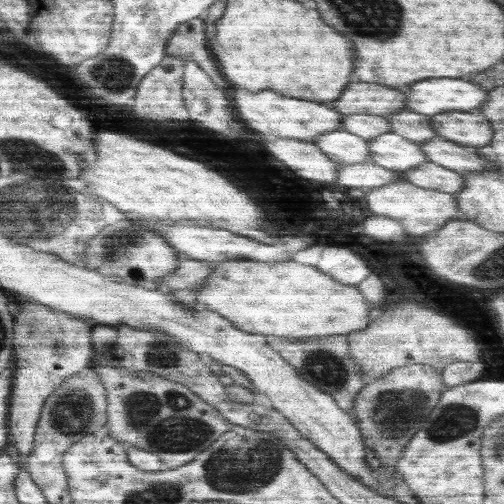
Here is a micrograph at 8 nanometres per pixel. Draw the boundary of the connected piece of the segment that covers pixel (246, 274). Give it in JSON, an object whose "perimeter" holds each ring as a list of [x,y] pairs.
{"perimeter":[[[226,260],[222,261],[222,264],[218,264],[214,268],[214,272],[210,274],[210,278],[205,281],[205,283],[196,291],[196,301],[200,304],[205,304],[208,306],[210,311],[215,311],[217,314],[222,315],[224,318],[227,318],[236,328],[245,330],[246,332],[257,334],[257,335],[276,335],[286,338],[293,339],[303,339],[308,337],[317,337],[317,336],[332,336],[332,335],[347,335],[349,332],[354,332],[354,330],[360,330],[360,328],[366,328],[368,322],[372,318],[373,310],[370,310],[372,306],[366,304],[364,296],[358,292],[356,286],[344,286],[341,282],[338,282],[329,275],[324,274],[324,272],[318,270],[311,265],[306,265],[304,263],[296,263],[295,261],[290,262],[256,262],[256,260]]]}

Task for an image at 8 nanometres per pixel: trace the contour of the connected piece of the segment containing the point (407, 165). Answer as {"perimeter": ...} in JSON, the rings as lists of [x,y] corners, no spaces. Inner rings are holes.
{"perimeter":[[[395,132],[368,139],[367,145],[371,162],[388,170],[407,171],[429,161],[419,143],[410,142]]]}

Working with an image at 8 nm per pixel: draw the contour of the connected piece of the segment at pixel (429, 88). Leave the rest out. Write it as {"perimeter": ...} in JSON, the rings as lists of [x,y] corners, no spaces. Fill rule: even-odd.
{"perimeter":[[[431,78],[404,89],[405,109],[433,117],[448,111],[476,111],[487,101],[487,91],[465,78]]]}

